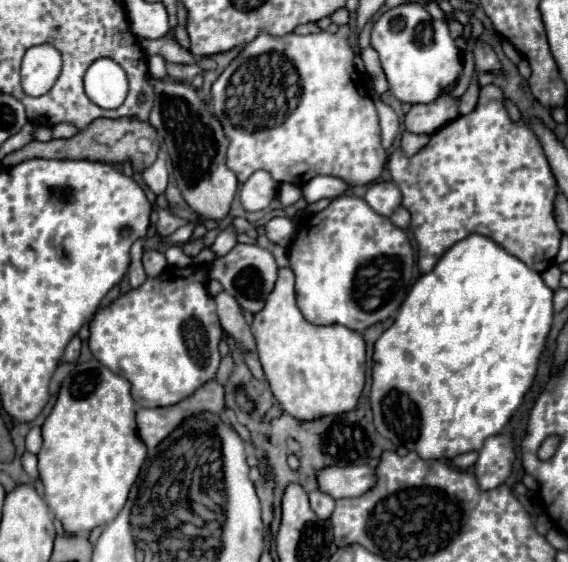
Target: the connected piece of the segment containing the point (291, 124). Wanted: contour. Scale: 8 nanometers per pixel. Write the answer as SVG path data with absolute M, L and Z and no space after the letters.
M340 26L334 34L328 30L306 36L292 32L284 34L284 38L272 38L268 32L260 32L212 84L214 114L230 140L226 166L236 174L240 184L256 170L268 170L274 180L296 186L304 186L318 174L336 176L350 186L364 186L380 178L388 154L380 144L376 106L360 84L348 36L348 26Z

